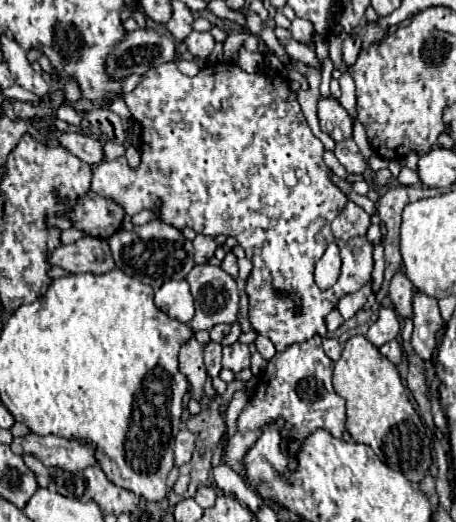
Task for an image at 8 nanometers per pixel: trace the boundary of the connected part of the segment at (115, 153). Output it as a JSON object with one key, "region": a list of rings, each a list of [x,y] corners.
{"region":[[[105,141],[103,143],[103,147],[105,147],[105,159],[117,159],[117,157],[121,157],[121,155],[125,155],[125,147],[121,145],[121,143],[115,143],[115,141]]]}

